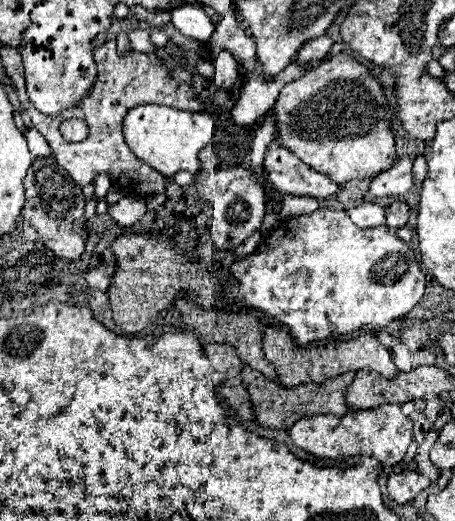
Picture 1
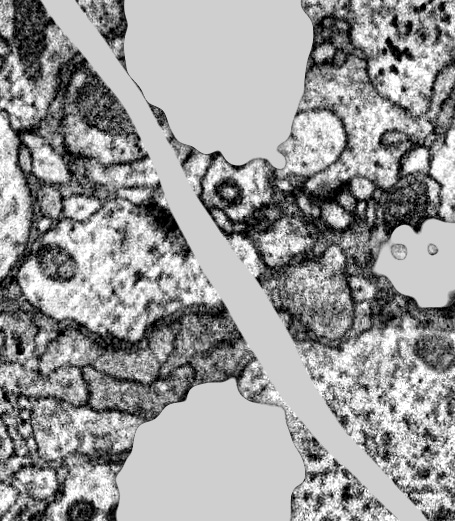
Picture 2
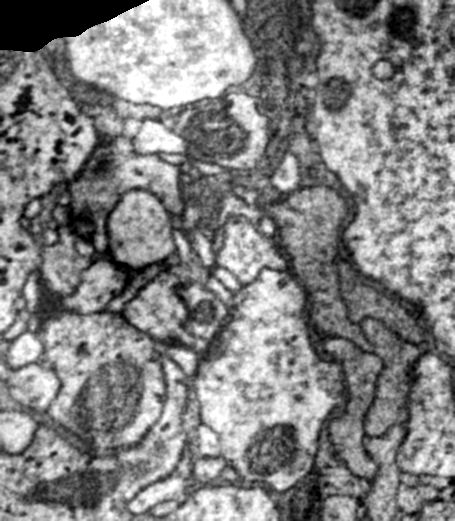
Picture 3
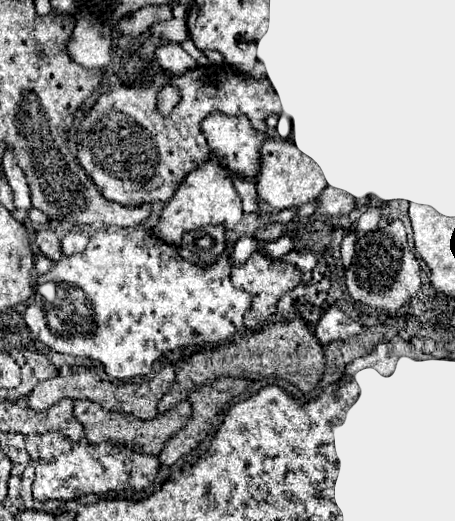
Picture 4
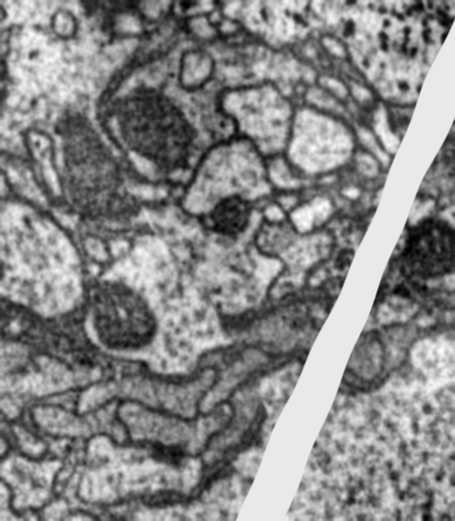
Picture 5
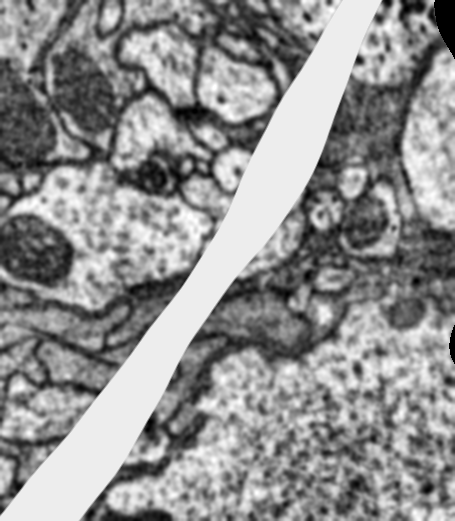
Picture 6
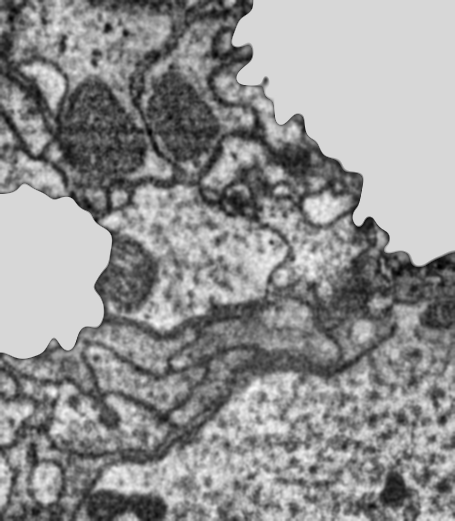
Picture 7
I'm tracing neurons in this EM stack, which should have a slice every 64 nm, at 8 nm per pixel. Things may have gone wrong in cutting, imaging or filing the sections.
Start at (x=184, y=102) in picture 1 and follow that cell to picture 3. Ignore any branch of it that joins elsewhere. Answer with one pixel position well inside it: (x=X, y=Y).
(x=114, y=167)

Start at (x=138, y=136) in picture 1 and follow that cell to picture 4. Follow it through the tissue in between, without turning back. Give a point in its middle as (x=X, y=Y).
(x=290, y=175)

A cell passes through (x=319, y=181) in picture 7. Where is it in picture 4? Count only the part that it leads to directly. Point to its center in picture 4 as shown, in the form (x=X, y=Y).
(x=247, y=190)

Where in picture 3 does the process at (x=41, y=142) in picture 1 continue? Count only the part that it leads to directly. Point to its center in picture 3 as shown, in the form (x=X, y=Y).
(x=154, y=137)

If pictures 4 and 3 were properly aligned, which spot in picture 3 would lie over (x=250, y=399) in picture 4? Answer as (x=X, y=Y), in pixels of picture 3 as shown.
(x=362, y=262)

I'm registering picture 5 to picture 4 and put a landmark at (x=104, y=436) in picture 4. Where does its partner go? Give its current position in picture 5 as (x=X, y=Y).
(x=150, y=435)

